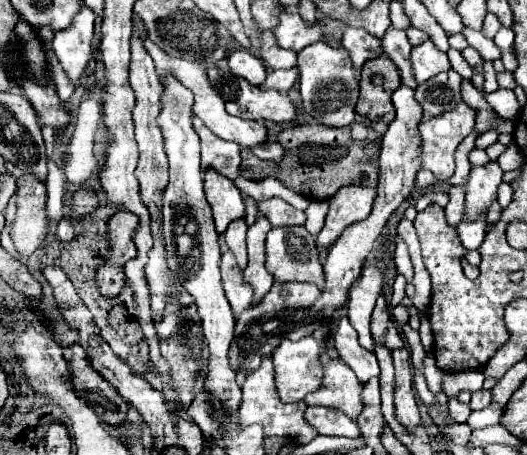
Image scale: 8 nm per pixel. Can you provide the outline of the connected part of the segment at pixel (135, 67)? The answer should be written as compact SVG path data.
M136 29L132 31L132 61L130 61L130 85L136 91L136 109L134 109L134 127L136 127L136 141L140 149L140 161L136 167L136 177L140 181L140 195L142 201L148 205L148 199L156 199L156 203L162 203L162 195L156 195L156 191L164 191L168 183L168 159L164 153L164 139L160 133L160 127L156 123L160 111L162 111L162 93L164 87L160 85L154 61L152 57L140 47L140 39L136 39Z

